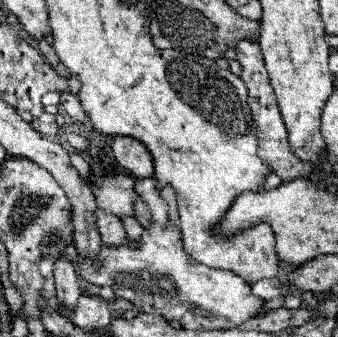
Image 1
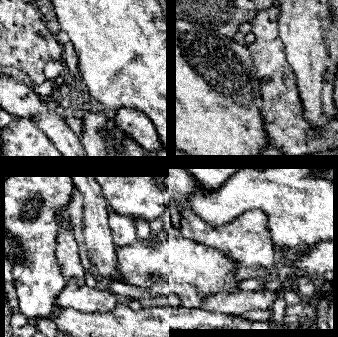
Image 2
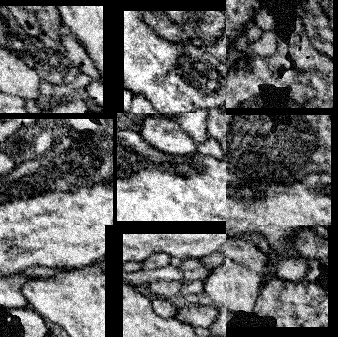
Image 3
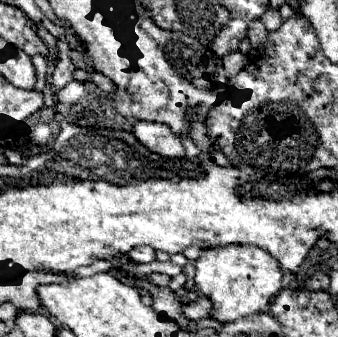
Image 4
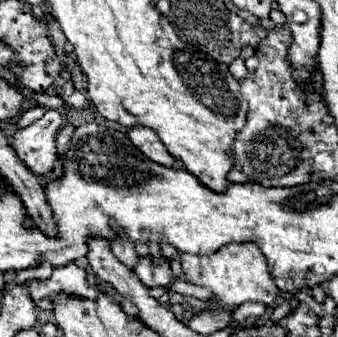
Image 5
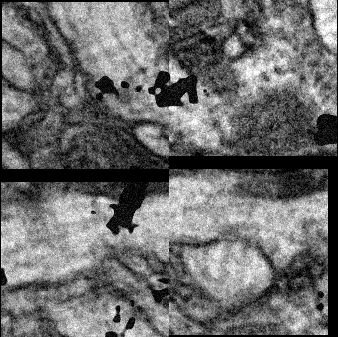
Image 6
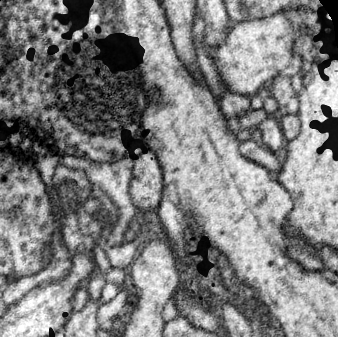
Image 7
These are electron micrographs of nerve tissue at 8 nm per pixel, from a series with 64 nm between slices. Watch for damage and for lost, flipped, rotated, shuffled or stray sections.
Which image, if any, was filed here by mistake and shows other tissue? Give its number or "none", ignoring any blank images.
none

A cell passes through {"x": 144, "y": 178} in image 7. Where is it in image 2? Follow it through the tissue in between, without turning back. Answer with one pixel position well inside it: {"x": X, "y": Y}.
{"x": 135, "y": 123}

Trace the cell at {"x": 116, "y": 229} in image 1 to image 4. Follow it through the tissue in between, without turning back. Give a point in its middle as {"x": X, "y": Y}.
{"x": 142, "y": 255}

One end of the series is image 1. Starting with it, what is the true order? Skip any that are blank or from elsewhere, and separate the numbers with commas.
1, 2, 5, 6, 4, 3, 7

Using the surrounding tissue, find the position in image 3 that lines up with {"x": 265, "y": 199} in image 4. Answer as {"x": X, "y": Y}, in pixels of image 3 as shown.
{"x": 258, "y": 201}

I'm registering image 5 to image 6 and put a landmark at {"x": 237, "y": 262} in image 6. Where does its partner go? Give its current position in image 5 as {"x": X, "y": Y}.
{"x": 239, "y": 276}

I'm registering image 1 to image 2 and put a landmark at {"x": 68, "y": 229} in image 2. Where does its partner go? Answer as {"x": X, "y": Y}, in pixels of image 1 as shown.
{"x": 61, "y": 239}

